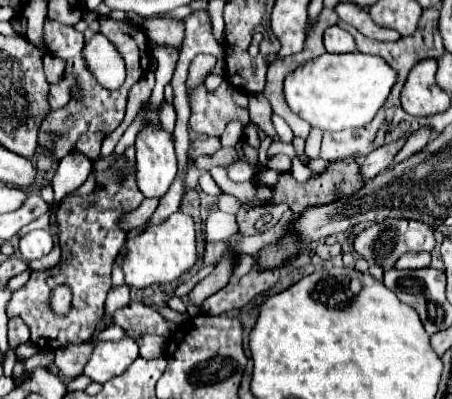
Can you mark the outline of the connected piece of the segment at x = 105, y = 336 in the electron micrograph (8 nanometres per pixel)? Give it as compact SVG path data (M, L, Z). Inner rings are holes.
M110 325L108 329L104 329L104 331L94 337L94 344L96 345L103 340L117 341L122 335L124 335L124 331L122 331L118 325Z

